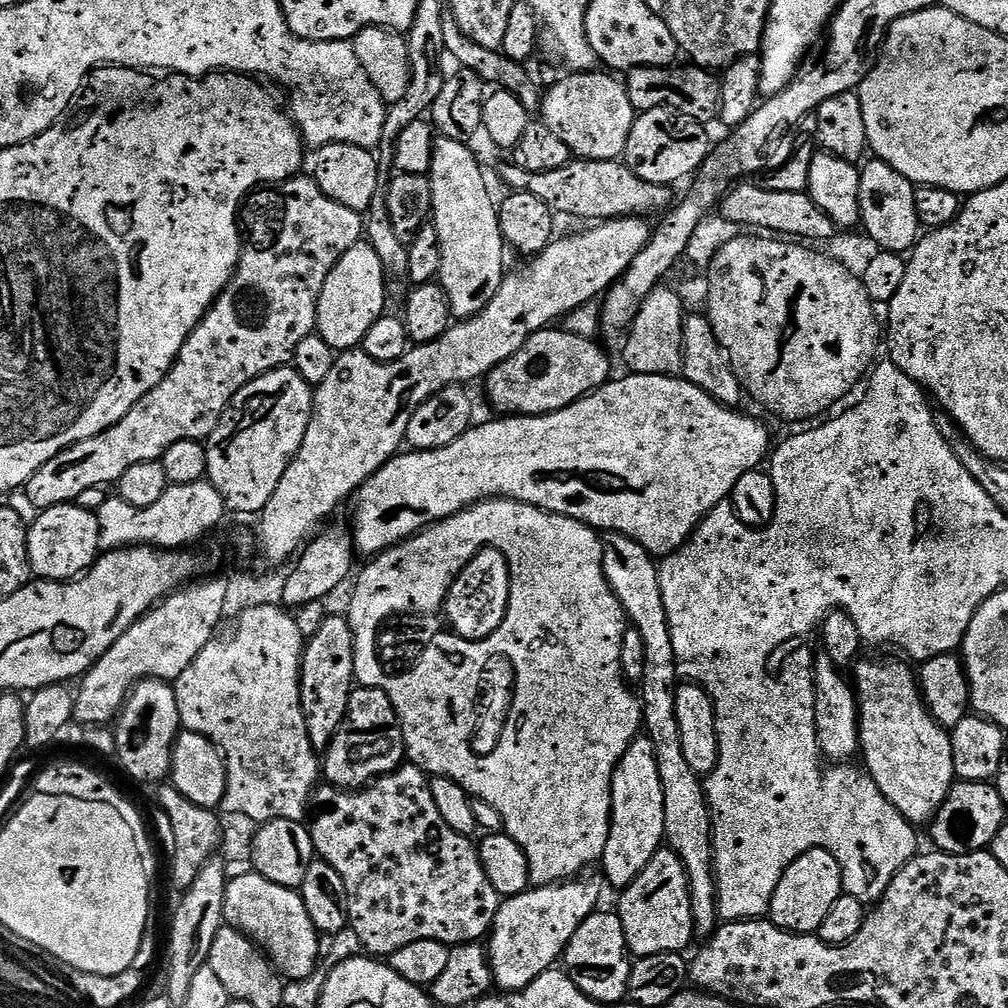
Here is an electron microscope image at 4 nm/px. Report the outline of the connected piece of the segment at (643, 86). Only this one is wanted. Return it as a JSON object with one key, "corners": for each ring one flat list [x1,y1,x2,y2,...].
{"corners":[[665,66,663,68,633,68,626,76,628,97,637,113,655,108,667,108,681,117,705,118,704,116,717,115,722,104,722,84,716,80,711,71,695,66,676,68]]}

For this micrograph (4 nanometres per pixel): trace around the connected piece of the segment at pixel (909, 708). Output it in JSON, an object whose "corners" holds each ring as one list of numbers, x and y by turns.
{"corners":[[861,659,855,665,854,687,860,703,860,749,864,756,863,767,882,794,914,826,931,825,936,811,944,805,944,799,957,779,954,770,954,750,949,729,932,717,918,679,917,669,911,663,888,660,879,664,876,660]]}

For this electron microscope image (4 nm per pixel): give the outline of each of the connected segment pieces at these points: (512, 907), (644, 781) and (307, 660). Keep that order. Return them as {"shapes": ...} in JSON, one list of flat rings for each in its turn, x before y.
{"shapes":[[[573,878,567,882,547,886,532,886,528,891,509,896,503,901,492,923,492,930,486,940,488,961,491,964,492,979,497,989,505,993,523,992,526,986,534,982,543,972,548,971,563,957,570,938,578,930,580,921,597,911,596,888,592,884,583,884,583,879]],[[647,734,637,735,626,754,620,759,616,773,612,776,612,825,606,842,602,867,604,876,617,890,623,890,632,884,644,870,654,854,660,851,665,843,664,827,666,826,666,798,662,778,658,774,658,762,654,742]],[[325,615,320,629,304,645,304,661,300,664,300,701,308,727,308,737,317,754,327,753,336,739,336,731,350,713,350,698,356,676,358,645,352,635,348,617]]]}

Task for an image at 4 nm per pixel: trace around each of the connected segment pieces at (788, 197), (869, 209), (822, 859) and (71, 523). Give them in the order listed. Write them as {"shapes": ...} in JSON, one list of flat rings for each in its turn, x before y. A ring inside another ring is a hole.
{"shapes":[[[738,184,726,194,718,208,723,218,742,226,754,226,756,230,783,236,786,238,830,238,836,233,832,219,813,202,805,191,770,191,763,185],[742,185,742,186,740,186]],[[872,158,863,165,860,174,862,228,881,250,908,254,916,247,916,242,922,235,922,225,916,209,916,189,917,185,911,184,902,174,898,174,898,170,880,160]],[[811,848,789,866,786,874,782,874,782,882,778,882,778,890,774,890,772,905,768,907,767,915,771,923,785,928,788,932,816,934,819,933,826,914,830,914,830,906,838,902,844,891,842,869,834,854,824,848]],[[76,502,61,503,41,511,37,520,27,525,28,561,32,576,44,582,71,582,88,571,101,555,99,518,95,511,80,508]]]}

